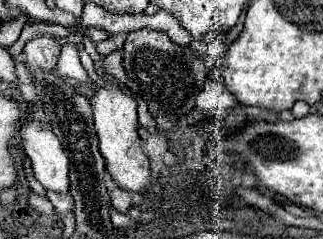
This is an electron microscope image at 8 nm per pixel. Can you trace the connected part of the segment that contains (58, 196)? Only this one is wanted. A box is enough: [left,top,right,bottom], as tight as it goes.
[47,191,73,215]

